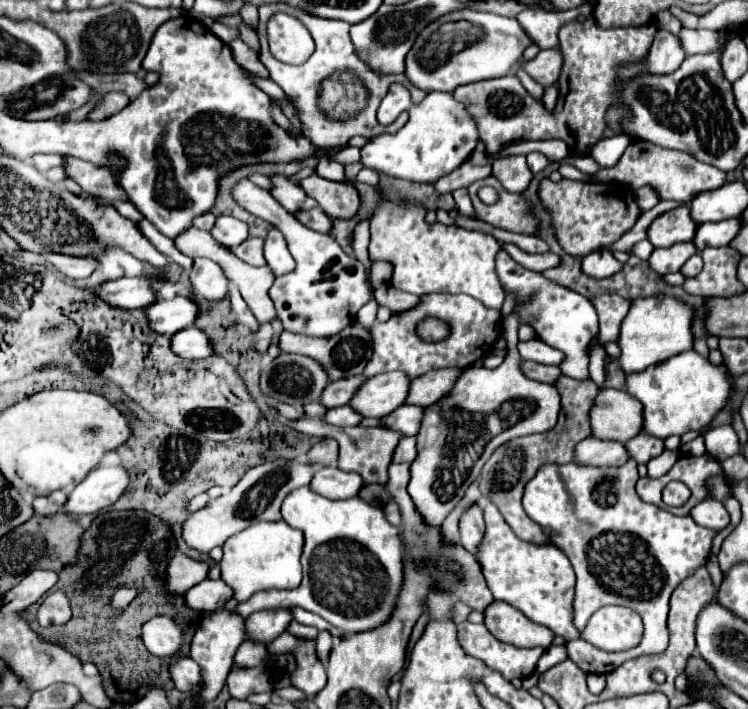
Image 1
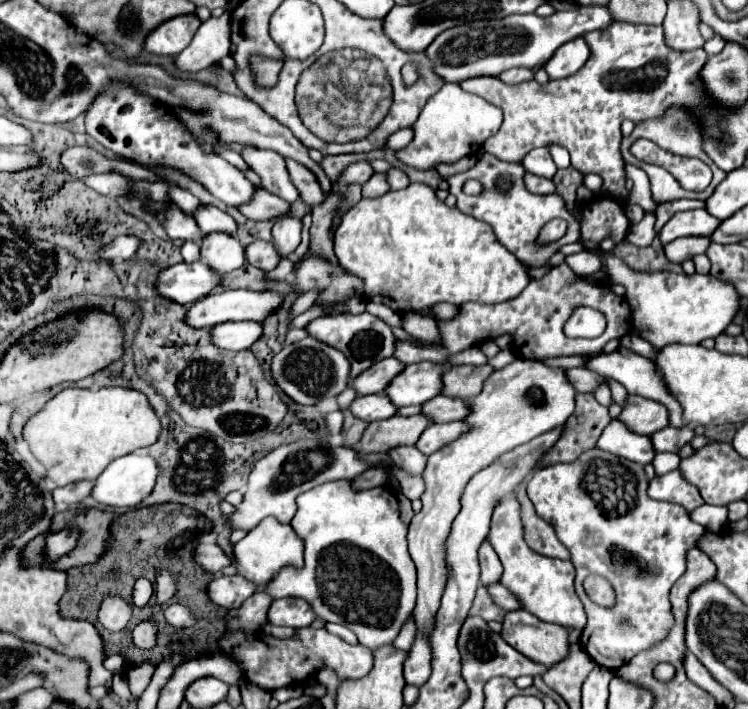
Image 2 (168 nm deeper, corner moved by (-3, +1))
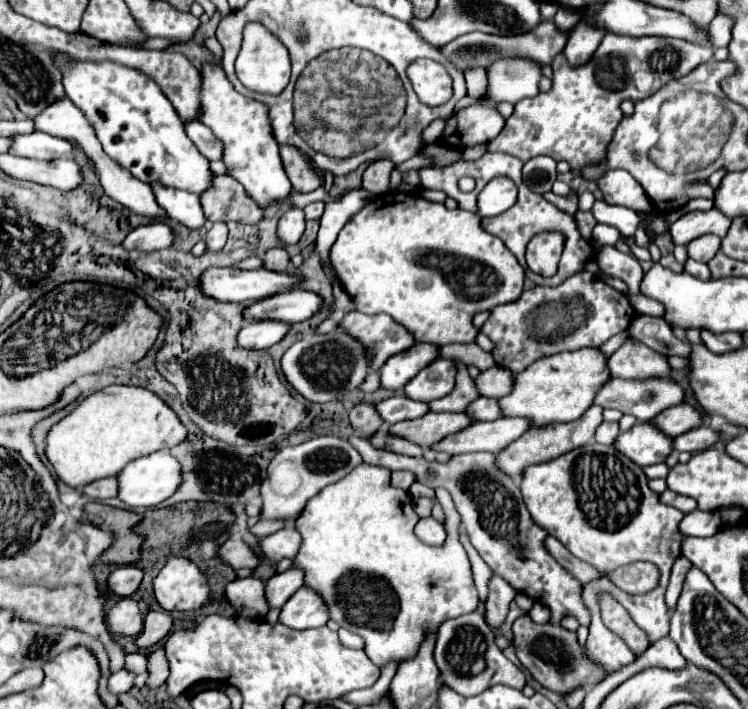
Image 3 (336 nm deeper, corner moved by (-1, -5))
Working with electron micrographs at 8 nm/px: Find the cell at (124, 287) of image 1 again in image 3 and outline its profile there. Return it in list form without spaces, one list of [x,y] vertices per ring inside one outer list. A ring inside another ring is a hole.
[[[209,268],[199,278],[201,292],[219,302],[257,302],[279,290],[291,290],[299,278],[277,274],[271,270],[237,270],[237,268]]]

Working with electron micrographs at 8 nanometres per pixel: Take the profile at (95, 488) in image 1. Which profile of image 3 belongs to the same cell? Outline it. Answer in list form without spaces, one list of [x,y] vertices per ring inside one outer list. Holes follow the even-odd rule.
[[[161,450],[161,452],[153,452],[149,456],[137,458],[133,462],[129,462],[119,474],[117,474],[117,484],[119,484],[119,492],[117,498],[127,504],[129,508],[137,508],[137,506],[157,506],[163,500],[167,500],[175,488],[181,482],[181,466],[179,462],[169,454],[169,450]]]

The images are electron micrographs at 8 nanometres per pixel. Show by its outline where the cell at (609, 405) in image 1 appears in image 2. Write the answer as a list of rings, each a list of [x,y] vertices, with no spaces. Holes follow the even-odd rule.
[[[629,396],[627,408],[623,408],[621,422],[625,422],[633,432],[637,434],[655,434],[669,426],[669,412],[663,404],[641,398],[641,396]]]

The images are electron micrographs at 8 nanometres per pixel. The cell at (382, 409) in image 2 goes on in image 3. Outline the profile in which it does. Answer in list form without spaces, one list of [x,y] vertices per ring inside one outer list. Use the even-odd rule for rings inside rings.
[[[391,396],[375,406],[377,406],[377,414],[381,414],[381,418],[385,418],[387,424],[401,422],[401,420],[413,420],[429,412],[429,406],[425,402],[415,402],[405,396]]]

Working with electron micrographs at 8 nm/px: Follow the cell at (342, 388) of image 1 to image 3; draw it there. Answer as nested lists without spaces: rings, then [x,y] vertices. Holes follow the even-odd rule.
[[[417,342],[409,350],[395,354],[385,362],[385,366],[379,372],[379,382],[381,388],[391,390],[391,392],[401,392],[403,386],[429,362],[437,358],[437,346],[435,344],[425,344]]]

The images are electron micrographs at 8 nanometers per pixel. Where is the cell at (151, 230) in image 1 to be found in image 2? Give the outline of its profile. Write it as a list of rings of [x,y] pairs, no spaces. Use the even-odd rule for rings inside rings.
[[[185,242],[181,246],[181,254],[183,254],[183,260],[185,262],[195,262],[199,258],[199,244],[195,242]]]

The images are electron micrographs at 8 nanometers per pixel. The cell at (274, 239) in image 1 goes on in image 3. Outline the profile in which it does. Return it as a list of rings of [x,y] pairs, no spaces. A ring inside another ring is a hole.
[[[289,208],[279,224],[277,224],[277,238],[283,242],[283,244],[297,244],[301,240],[305,232],[305,216],[303,216],[303,210],[299,208]]]

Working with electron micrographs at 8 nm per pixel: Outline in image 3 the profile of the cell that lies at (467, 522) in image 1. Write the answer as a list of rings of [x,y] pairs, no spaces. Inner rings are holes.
[[[491,576],[489,580],[489,594],[485,600],[485,618],[491,626],[499,626],[509,610],[509,602],[515,598],[515,590],[501,578],[501,576]]]

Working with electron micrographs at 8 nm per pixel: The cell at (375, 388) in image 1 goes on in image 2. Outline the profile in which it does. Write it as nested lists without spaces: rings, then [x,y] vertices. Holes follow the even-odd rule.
[[[419,362],[407,366],[385,390],[395,404],[411,406],[411,404],[425,404],[427,400],[435,398],[443,390],[443,374],[445,366],[437,362]]]

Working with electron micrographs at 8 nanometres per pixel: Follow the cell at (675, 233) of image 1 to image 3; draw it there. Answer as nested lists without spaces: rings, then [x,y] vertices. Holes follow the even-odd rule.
[[[711,208],[707,212],[689,212],[683,214],[675,224],[671,224],[669,234],[675,246],[685,246],[691,240],[705,236],[705,234],[717,234],[723,238],[731,226],[731,220],[723,216],[719,210]]]

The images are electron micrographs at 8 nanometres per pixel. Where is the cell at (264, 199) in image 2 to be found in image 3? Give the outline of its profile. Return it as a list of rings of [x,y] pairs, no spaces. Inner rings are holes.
[[[229,174],[213,178],[213,188],[201,194],[201,204],[207,222],[235,220],[253,224],[259,222],[261,216],[265,216],[265,208],[257,206],[257,202],[253,202],[253,198],[245,194],[245,188]]]

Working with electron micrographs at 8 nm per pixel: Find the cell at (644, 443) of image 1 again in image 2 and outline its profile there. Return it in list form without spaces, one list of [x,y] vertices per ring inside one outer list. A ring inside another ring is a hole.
[[[685,424],[681,428],[667,426],[667,428],[663,428],[663,432],[655,432],[651,436],[651,440],[653,440],[653,446],[657,452],[679,452],[685,444],[691,442],[693,436],[695,436],[695,430]]]

